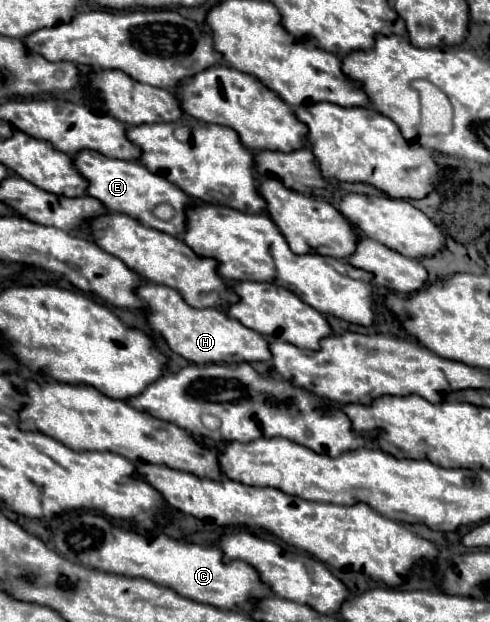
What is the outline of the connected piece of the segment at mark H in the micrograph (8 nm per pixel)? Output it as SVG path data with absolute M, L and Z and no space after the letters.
M141 283L135 287L135 295L143 299L149 309L145 311L149 327L157 331L169 349L187 361L193 363L251 363L251 361L269 361L269 345L263 335L257 331L241 325L235 319L229 319L225 311L217 307L207 307L207 309L193 309L189 307L181 295L165 285L155 285L155 283Z

